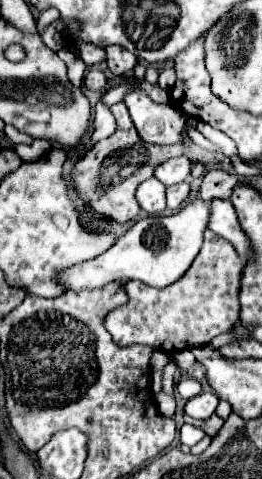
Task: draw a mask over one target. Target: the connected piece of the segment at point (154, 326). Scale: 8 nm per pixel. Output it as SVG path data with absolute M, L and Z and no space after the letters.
M212 230L204 232L204 244L188 272L168 288L150 288L140 280L126 284L128 304L114 308L104 326L112 334L112 340L120 346L148 344L156 350L172 352L190 346L204 346L222 332L230 332L238 322L238 292L240 292L240 270L244 260L238 258L236 250L228 240L216 236Z

